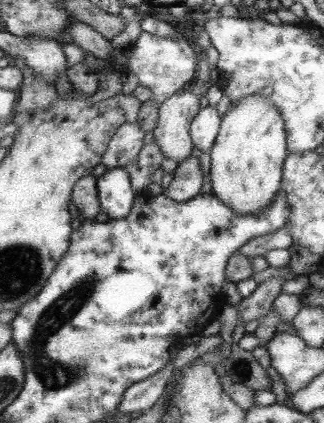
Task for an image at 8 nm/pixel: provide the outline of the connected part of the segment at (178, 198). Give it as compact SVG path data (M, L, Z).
M188 156L176 165L164 196L176 203L191 200L200 194L202 181L204 181L204 176L200 170L199 160Z

